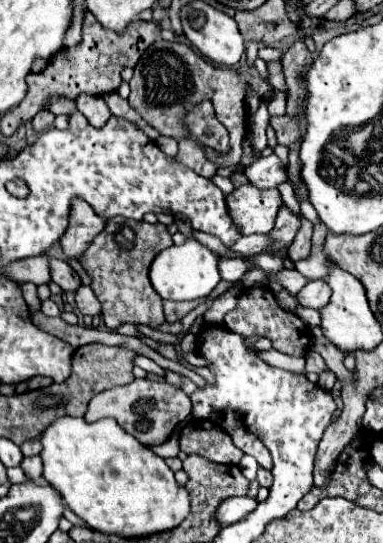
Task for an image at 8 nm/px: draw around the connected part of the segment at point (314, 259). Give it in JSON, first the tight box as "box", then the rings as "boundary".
{"box":[296,235,326,279],"boundary":[[[318,235],[312,237],[312,253],[308,259],[298,261],[296,269],[306,277],[306,279],[324,279],[326,269],[324,269],[324,245],[318,243]]]}

